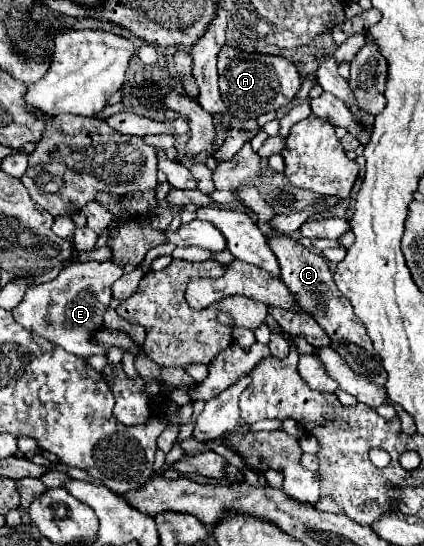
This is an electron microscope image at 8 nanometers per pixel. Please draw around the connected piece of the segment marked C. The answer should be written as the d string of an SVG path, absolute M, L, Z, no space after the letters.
M246 185L246 189L240 189L240 191L236 189L236 195L254 213L258 229L264 233L264 237L268 241L268 247L278 257L278 263L280 263L280 269L282 269L282 281L292 291L300 309L310 313L310 317L316 319L316 323L330 337L330 347L342 359L346 359L350 369L354 369L356 373L362 373L364 377L368 377L376 385L384 385L386 383L386 373L384 373L384 367L380 365L380 357L376 357L374 345L372 345L372 341L370 341L370 337L364 329L364 323L354 315L354 309L352 309L350 301L336 289L336 283L332 279L332 271L330 271L328 261L322 255L318 255L316 251L306 249L300 241L272 231L272 217L276 215L276 211L272 209L272 205L266 203L266 199L262 197L262 193L256 187Z

